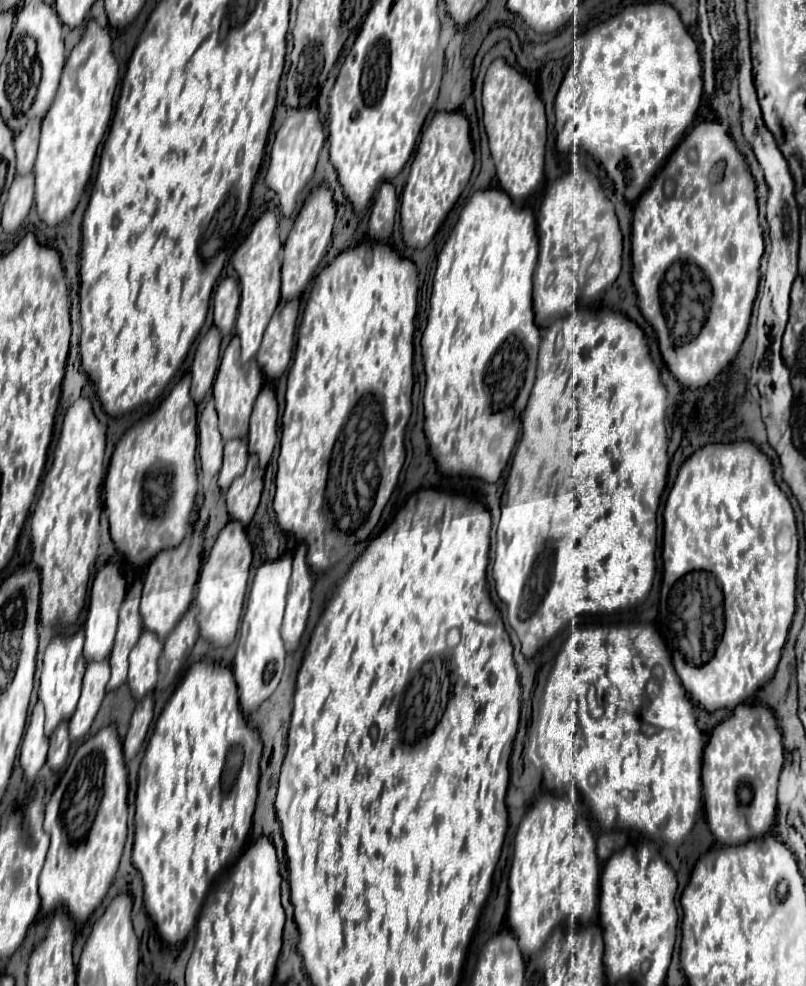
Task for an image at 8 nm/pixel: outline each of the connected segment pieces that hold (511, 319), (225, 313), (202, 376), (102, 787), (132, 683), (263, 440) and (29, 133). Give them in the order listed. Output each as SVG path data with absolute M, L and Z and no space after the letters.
M487 188L477 190L467 204L459 212L459 220L455 222L443 250L437 256L437 270L433 278L433 294L431 294L431 310L427 318L427 328L423 332L423 360L425 360L425 374L427 384L423 390L423 410L425 410L425 436L429 440L429 452L439 464L443 474L463 474L471 478L481 478L485 482L497 482L511 450L517 442L519 434L519 418L527 406L527 398L535 380L535 364L537 364L537 350L539 350L539 328L533 324L533 308L531 308L531 278L537 262L537 230L535 230L535 214L529 206L515 204L503 190Z
M223 278L217 284L215 296L213 296L213 324L223 334L229 334L233 330L239 298L241 294L239 294L239 286L235 278Z
M211 326L207 334L199 340L199 346L195 350L195 358L191 364L191 398L195 402L201 402L207 394L207 390L213 384L217 366L219 366L219 346L221 346L221 332Z
M115 726L101 728L95 736L91 736L77 748L45 808L43 830L49 834L51 844L39 876L41 910L47 914L61 906L75 918L77 924L81 924L105 898L127 840L127 768L123 760L121 738Z
M143 630L139 642L129 654L127 682L133 698L141 700L145 694L149 694L155 688L161 652L163 652L163 640L157 634Z
M265 384L253 404L249 422L249 452L257 454L261 468L267 466L277 442L277 418L279 412L273 388Z
M31 118L21 132L15 134L15 154L17 154L17 174L29 174L37 156L39 120Z

